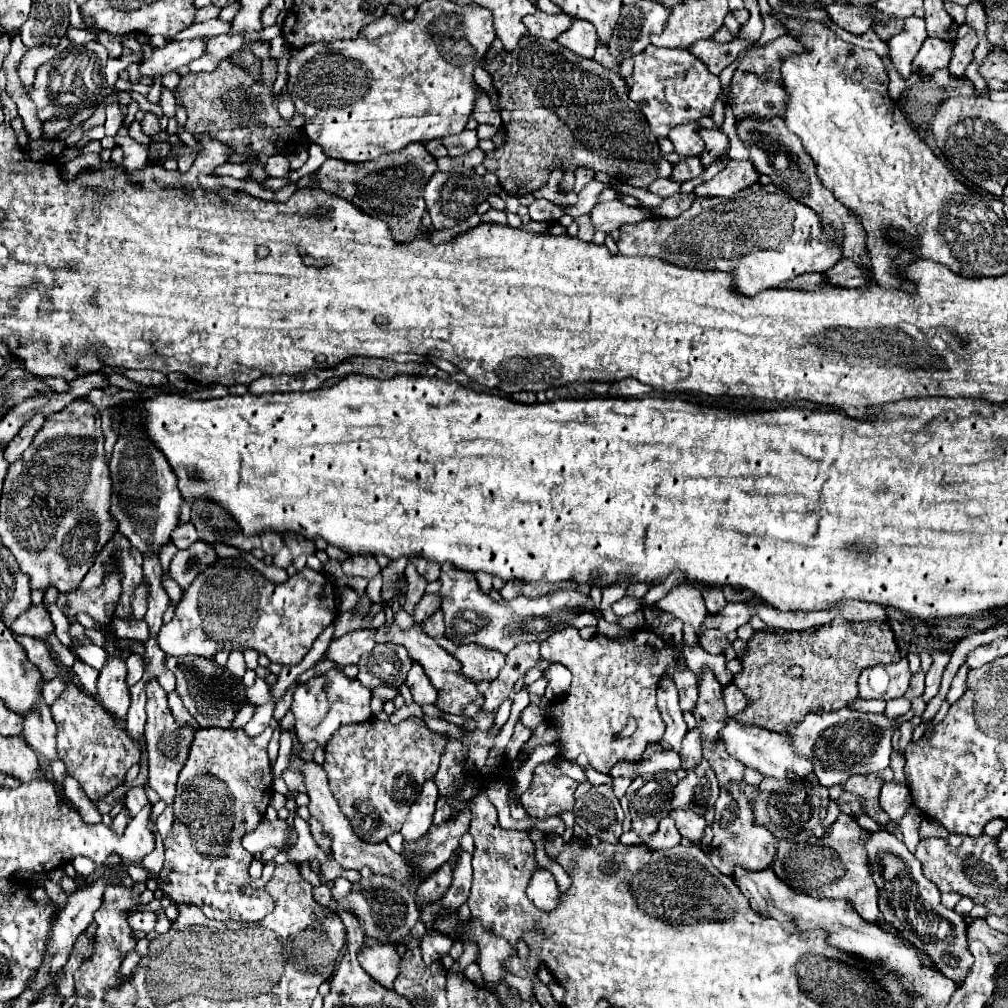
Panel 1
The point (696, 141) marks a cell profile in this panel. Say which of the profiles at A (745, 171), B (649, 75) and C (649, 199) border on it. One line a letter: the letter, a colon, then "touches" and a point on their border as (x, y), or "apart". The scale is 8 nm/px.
A: apart
B: touches (680, 124)
C: apart

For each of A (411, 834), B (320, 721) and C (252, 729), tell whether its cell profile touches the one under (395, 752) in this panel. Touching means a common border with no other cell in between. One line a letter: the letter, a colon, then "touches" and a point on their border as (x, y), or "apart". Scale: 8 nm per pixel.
A: touches (413, 801)
B: touches (345, 725)
C: apart

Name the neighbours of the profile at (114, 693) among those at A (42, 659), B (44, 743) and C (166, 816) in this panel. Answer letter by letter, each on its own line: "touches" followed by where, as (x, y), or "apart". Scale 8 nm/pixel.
A: apart
B: apart
C: apart

